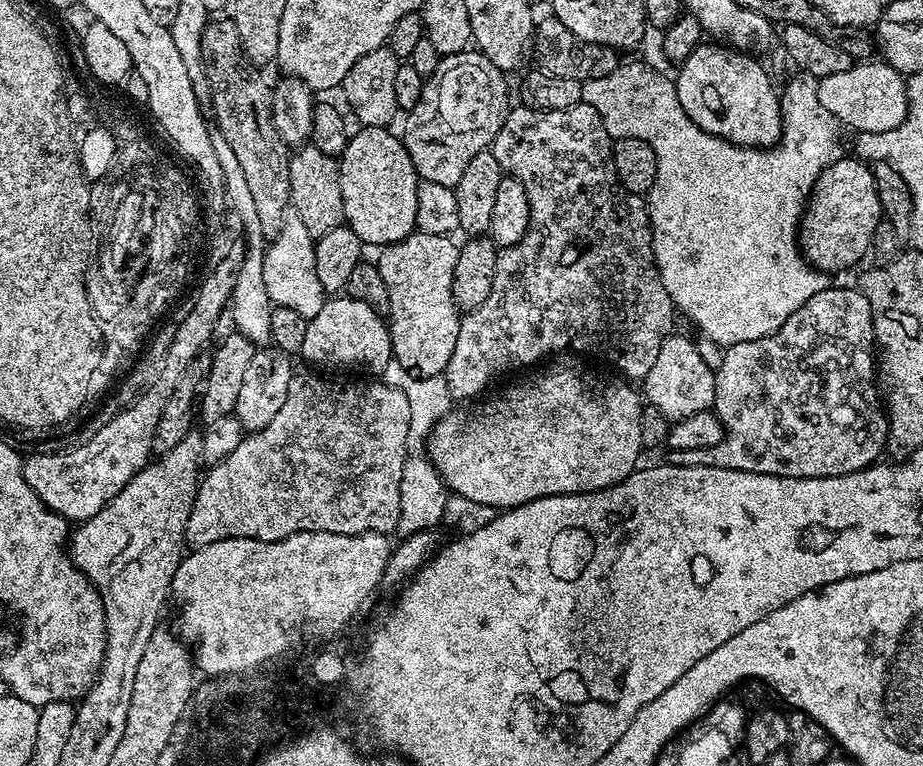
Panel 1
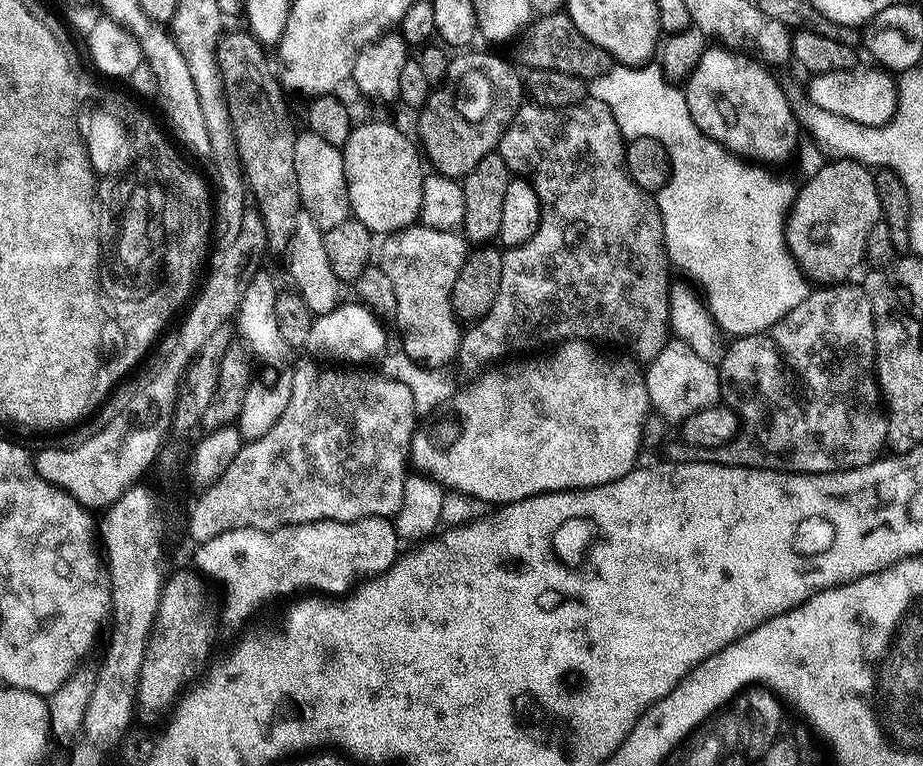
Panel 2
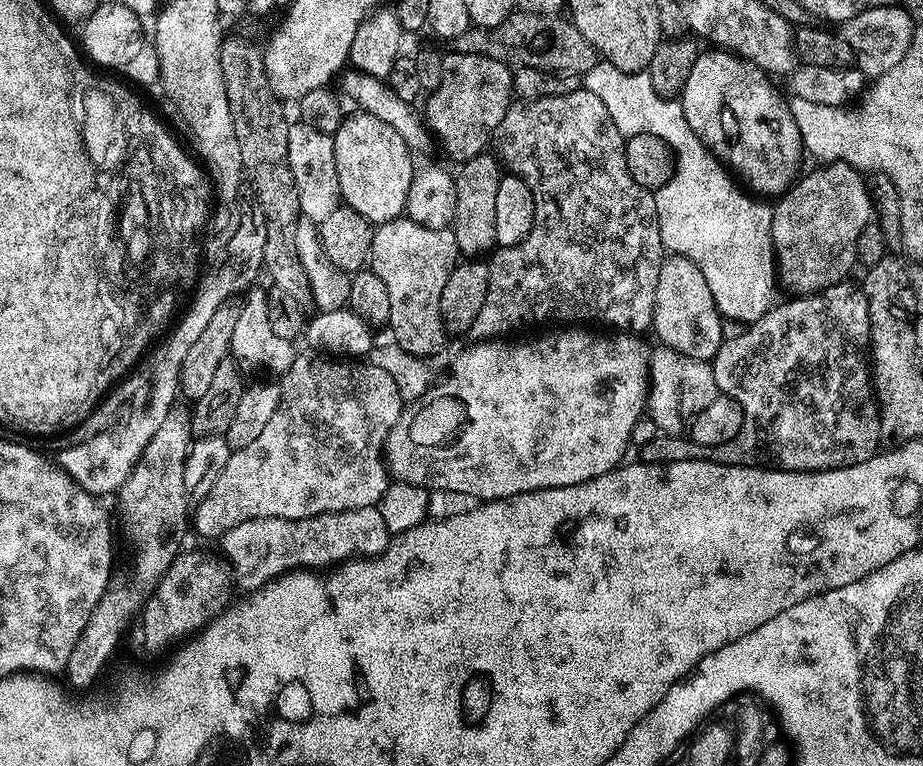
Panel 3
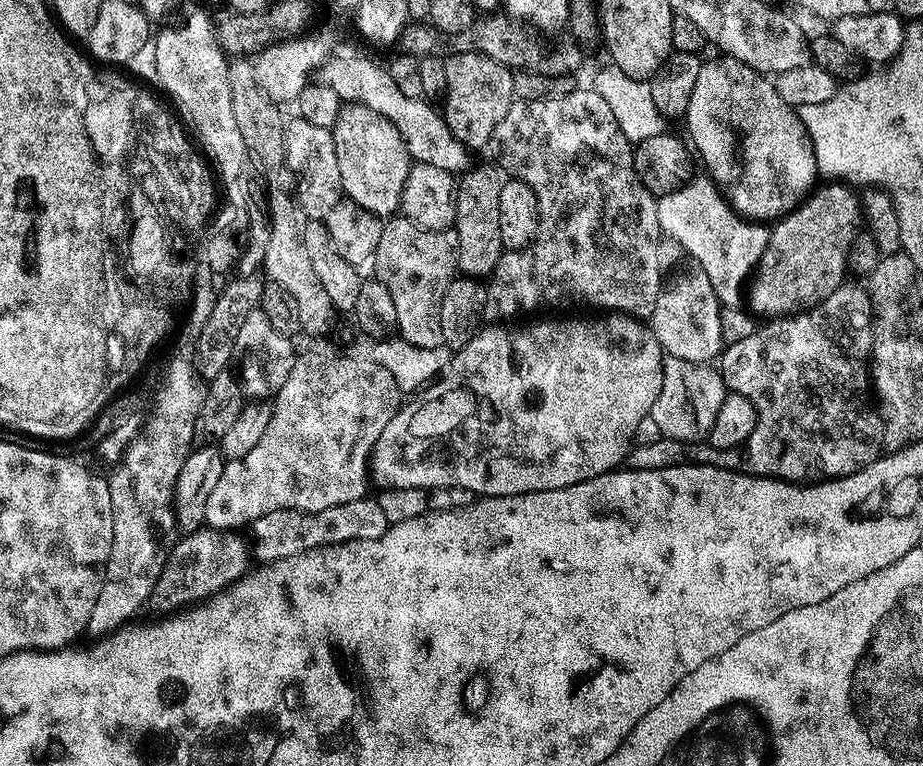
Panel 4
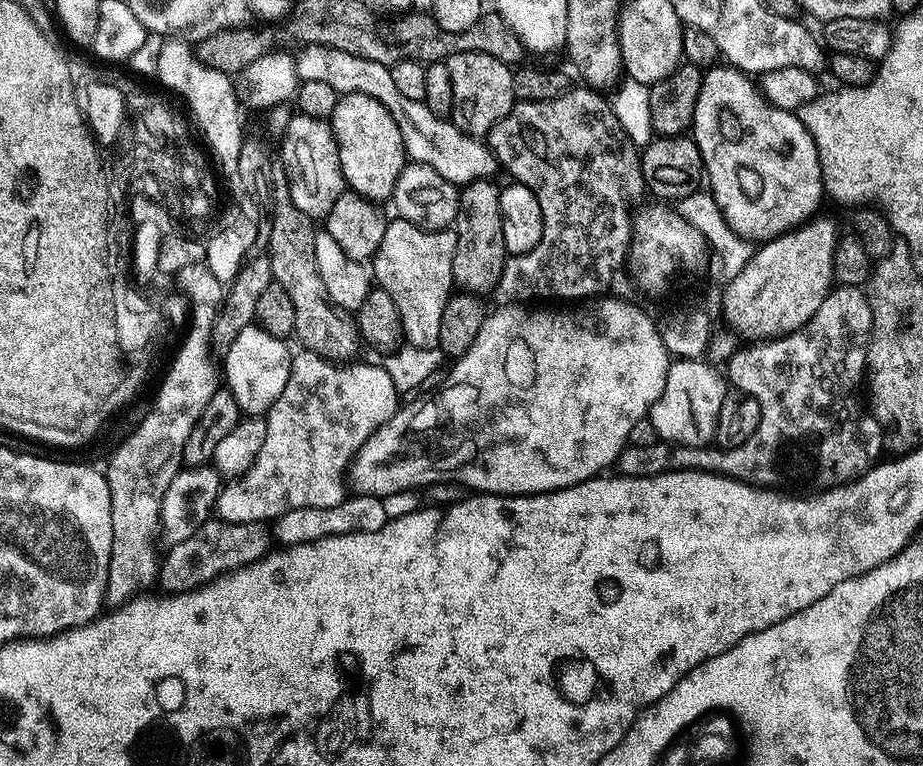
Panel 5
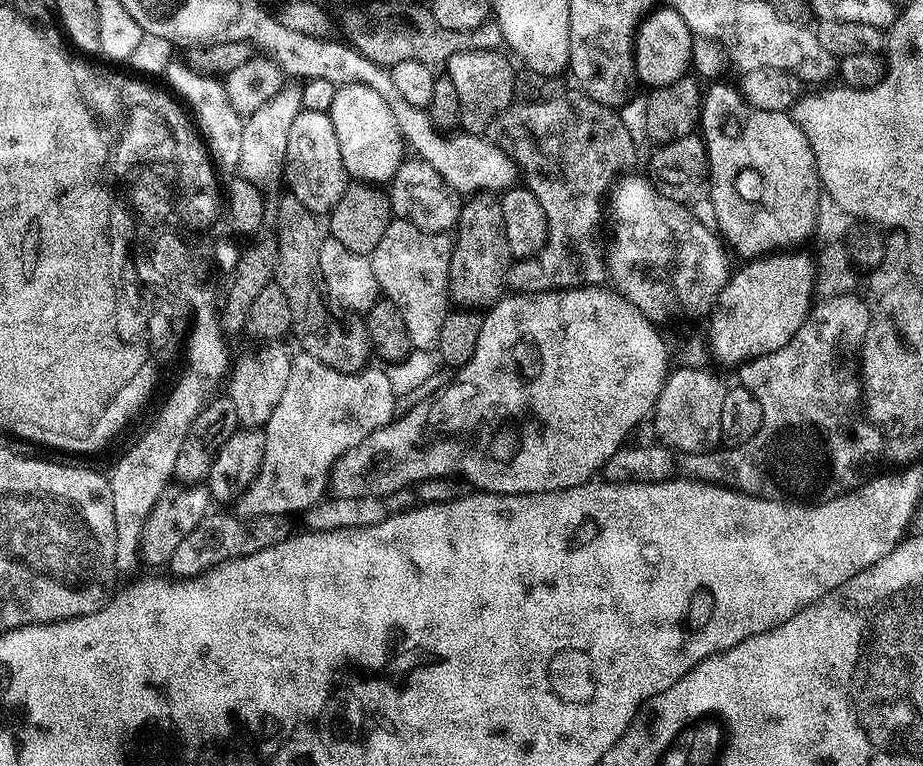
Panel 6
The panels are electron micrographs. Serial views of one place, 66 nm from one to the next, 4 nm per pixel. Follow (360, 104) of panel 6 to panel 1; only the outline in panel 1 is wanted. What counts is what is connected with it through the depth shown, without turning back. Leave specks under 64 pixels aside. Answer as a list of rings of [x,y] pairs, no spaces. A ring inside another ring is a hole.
[[[361,127],[359,131],[353,131],[349,135],[346,150],[338,157],[340,185],[344,199],[344,219],[347,227],[352,228],[365,245],[396,244],[402,238],[409,236],[416,227],[418,186],[421,179],[416,175],[414,162],[399,135],[395,136],[388,128]]]

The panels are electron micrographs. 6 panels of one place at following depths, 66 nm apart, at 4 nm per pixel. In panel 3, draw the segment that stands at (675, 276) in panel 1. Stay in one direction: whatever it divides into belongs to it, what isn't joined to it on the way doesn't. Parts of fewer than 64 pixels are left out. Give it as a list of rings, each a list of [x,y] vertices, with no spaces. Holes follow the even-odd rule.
[[[597,62],[592,69],[583,73],[583,87],[598,94],[610,110],[610,118],[614,118],[614,126],[626,138],[638,134],[654,134],[662,138],[672,147],[676,157],[676,172],[666,186],[655,189],[656,209],[658,210],[658,226],[660,227],[660,240],[669,253],[685,256],[695,262],[699,270],[706,276],[707,285],[714,296],[717,310],[721,317],[729,320],[744,320],[755,322],[767,311],[766,294],[768,292],[768,264],[773,263],[772,251],[772,218],[771,207],[766,208],[765,203],[750,200],[740,196],[738,189],[732,185],[733,177],[726,176],[715,156],[709,152],[702,141],[690,130],[684,117],[683,103],[672,98],[659,96],[652,85],[652,77],[647,71],[623,72],[618,66],[607,62]]]

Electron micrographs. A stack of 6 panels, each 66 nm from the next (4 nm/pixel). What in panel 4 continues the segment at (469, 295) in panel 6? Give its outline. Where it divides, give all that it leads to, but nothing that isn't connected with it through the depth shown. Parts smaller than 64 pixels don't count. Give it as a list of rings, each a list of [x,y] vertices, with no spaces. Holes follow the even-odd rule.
[[[495,167],[475,168],[463,173],[456,186],[456,267],[465,277],[488,278],[506,251],[502,242],[502,176]]]

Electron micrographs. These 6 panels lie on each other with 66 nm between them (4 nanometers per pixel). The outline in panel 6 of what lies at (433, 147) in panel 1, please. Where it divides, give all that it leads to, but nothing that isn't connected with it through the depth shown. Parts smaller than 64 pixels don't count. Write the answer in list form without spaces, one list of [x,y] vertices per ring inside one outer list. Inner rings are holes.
[[[466,50],[449,57],[446,61],[446,74],[450,78],[450,82],[454,82],[455,88],[458,89],[460,128],[465,133],[483,133],[487,129],[488,123],[513,103],[513,71],[513,61],[500,50]]]

